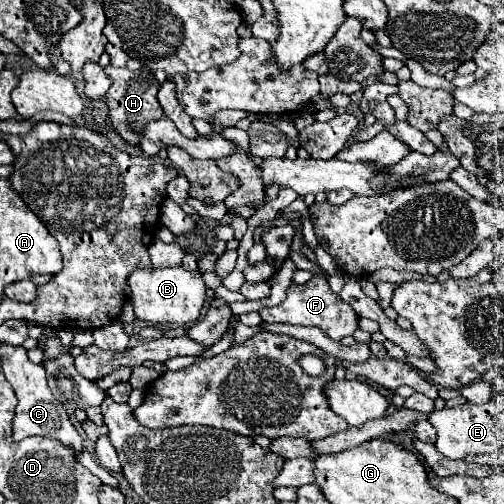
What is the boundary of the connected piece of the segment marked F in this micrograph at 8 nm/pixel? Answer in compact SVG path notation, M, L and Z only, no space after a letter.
M314 276L314 280L310 280L302 286L290 284L286 300L274 308L262 308L260 314L262 314L264 322L318 326L332 340L342 340L344 336L352 336L354 330L358 328L358 314L354 312L354 308L350 304L342 302L342 298L336 292L332 292L332 288L328 286L328 280L322 276Z

